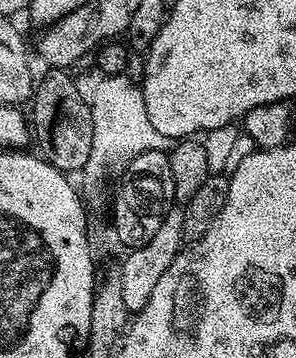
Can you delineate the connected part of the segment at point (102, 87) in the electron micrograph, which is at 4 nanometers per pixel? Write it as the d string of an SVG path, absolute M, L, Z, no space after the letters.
M121 73L108 76L89 97L92 124L92 146L90 156L82 170L82 177L89 186L97 186L103 181L113 164L126 164L146 153L147 150L170 152L176 141L169 135L160 134L151 126L147 115L144 91L133 84L129 75Z

